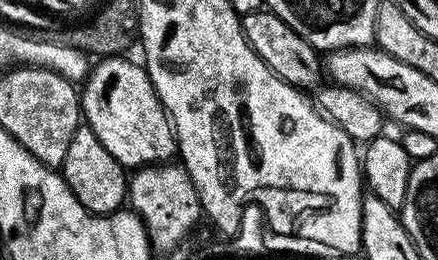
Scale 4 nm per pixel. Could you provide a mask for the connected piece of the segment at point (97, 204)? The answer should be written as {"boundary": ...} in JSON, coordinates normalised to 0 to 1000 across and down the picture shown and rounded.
{"boundary":[[[183,481],[176,512],[167,512],[139,669],[176,773],[212,827],[258,827],[292,777],[292,662],[263,615],[258,588],[221,542],[221,512],[212,512],[208,488]]]}

